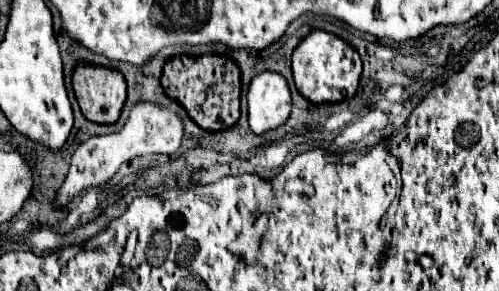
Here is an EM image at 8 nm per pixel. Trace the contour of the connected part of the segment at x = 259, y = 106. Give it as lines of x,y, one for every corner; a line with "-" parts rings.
264,71
252,79
248,91
248,121
256,135
284,125
290,109
290,89
280,73

